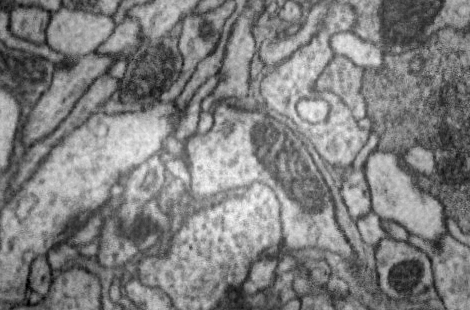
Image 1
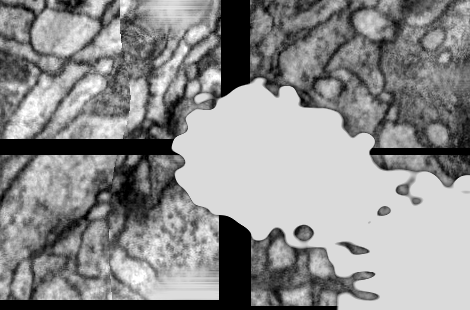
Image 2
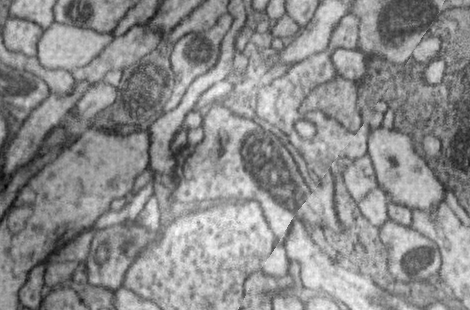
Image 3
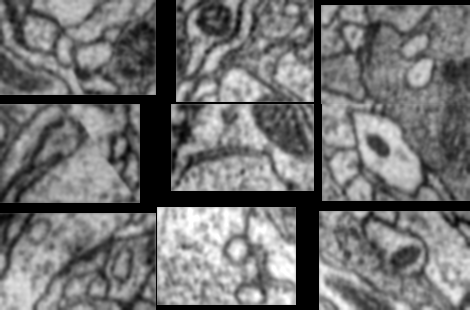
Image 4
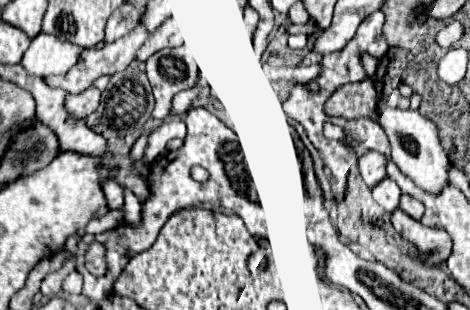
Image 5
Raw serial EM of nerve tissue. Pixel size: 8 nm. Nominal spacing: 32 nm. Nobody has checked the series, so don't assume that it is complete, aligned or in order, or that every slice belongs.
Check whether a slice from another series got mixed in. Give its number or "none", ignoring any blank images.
none

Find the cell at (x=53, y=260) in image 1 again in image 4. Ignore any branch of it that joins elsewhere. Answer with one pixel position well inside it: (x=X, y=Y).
(x=77, y=288)

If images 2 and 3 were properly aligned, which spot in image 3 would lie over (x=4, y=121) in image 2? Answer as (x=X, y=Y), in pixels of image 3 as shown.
(x=12, y=135)

